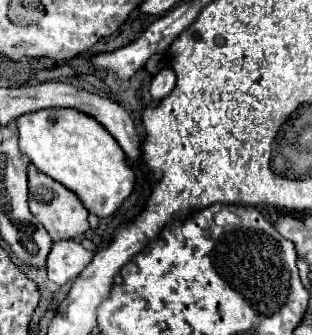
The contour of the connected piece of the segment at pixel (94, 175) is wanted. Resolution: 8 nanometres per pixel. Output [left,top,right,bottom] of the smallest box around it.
[16,108,136,218]

